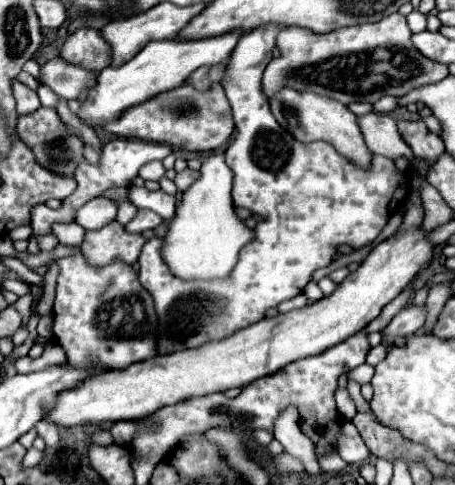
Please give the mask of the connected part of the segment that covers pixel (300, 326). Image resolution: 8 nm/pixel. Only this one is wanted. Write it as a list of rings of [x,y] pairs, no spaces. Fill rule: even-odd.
[[[421,228],[391,236],[377,244],[361,266],[351,272],[331,296],[307,304],[275,318],[263,318],[255,326],[237,330],[223,342],[207,342],[199,350],[179,350],[179,354],[153,356],[135,362],[123,370],[107,370],[85,378],[79,386],[59,392],[55,404],[45,410],[57,426],[83,426],[119,420],[141,420],[155,414],[163,406],[171,406],[195,396],[243,388],[257,378],[275,374],[285,364],[321,354],[323,350],[343,342],[351,334],[363,330],[375,320],[385,304],[389,304],[413,276],[431,260],[433,246],[425,240]]]

